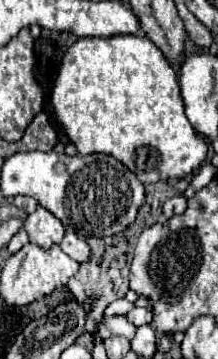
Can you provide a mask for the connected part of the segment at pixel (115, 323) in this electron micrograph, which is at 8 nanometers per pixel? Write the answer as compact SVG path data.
M111 316L111 318L103 318L99 332L101 334L121 334L127 340L133 340L135 336L135 326L127 320L127 316Z

